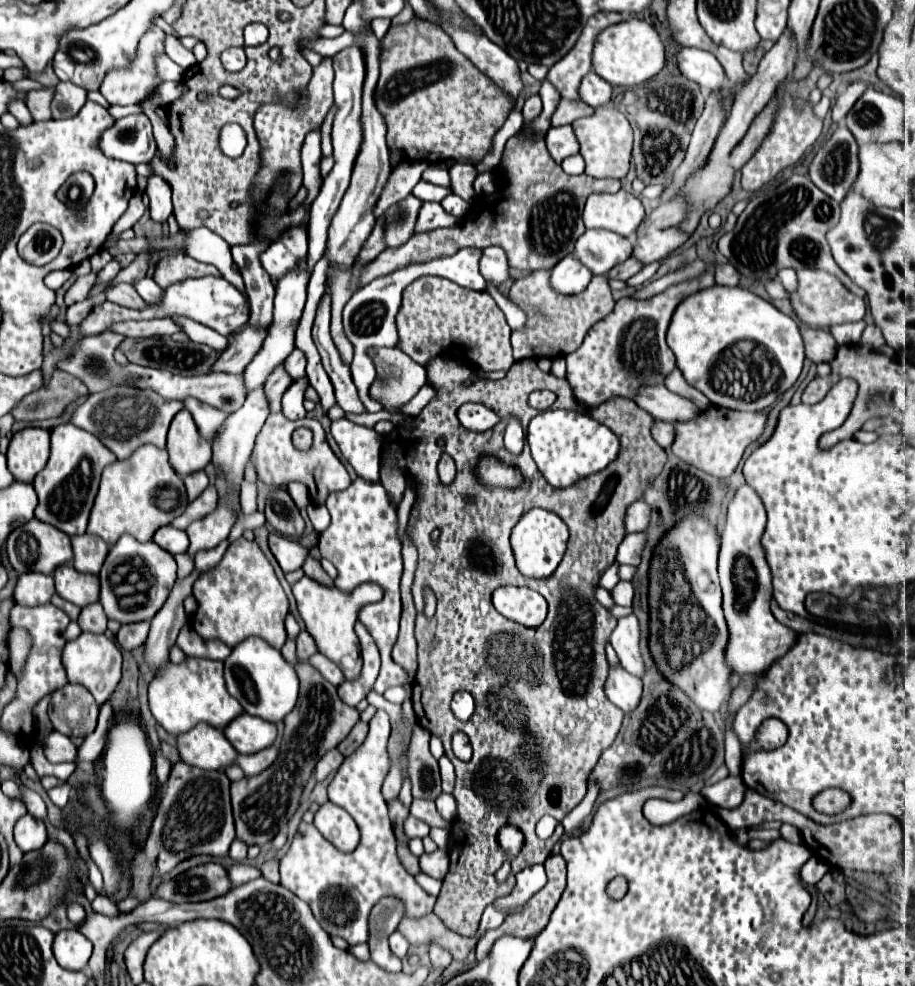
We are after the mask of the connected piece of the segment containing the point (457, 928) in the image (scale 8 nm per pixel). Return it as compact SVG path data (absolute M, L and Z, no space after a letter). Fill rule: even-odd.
M434 358L428 366L428 378L432 386L436 388L436 398L420 412L420 416L414 418L414 428L394 428L392 434L384 436L384 450L396 458L404 474L412 474L414 482L420 484L422 490L422 500L420 500L420 520L416 522L412 530L414 544L418 548L418 568L416 568L416 578L412 586L414 602L416 602L416 642L418 642L418 672L414 680L414 710L418 716L418 724L424 726L426 730L432 730L432 734L440 736L444 742L446 756L456 768L456 784L452 796L456 798L456 818L448 836L448 856L450 856L450 868L448 874L442 880L442 890L438 894L434 914L454 932L460 936L470 936L476 934L482 912L486 910L488 904L492 904L496 898L510 894L514 888L516 880L514 876L534 864L542 864L550 852L552 846L562 838L564 828L562 820L564 816L582 802L586 794L586 776L592 772L596 762L600 760L600 754L604 748L612 746L624 712L614 706L606 694L604 694L604 682L608 678L608 660L606 660L606 644L610 640L612 630L616 628L616 618L610 614L608 608L604 608L596 598L594 590L598 588L598 580L604 574L608 566L616 560L616 550L620 542L626 536L624 530L624 516L626 508L640 500L644 490L650 486L650 482L662 472L666 464L666 452L656 444L652 438L650 430L654 426L654 418L636 406L634 402L626 398L614 398L602 404L600 408L590 408L588 414L598 420L600 424L608 426L622 442L622 452L620 456L606 466L602 472L596 472L592 476L582 478L574 486L568 486L566 490L552 488L548 482L544 482L542 474L538 474L536 464L532 462L530 450L524 450L520 456L512 456L510 452L504 450L502 438L506 430L506 420L508 418L518 418L520 424L528 424L532 416L538 412L528 406L528 394L532 390L552 390L556 394L556 406L564 410L576 410L576 412L586 412L578 402L574 402L572 390L566 382L566 378L556 378L552 374L542 372L536 366L536 360L524 360L524 362L514 362L512 368L508 370L506 378L492 382L492 380L480 380L476 378L474 368L468 364L462 364L452 358ZM474 378L476 382L468 388L462 386L464 380ZM464 402L480 402L488 408L492 408L498 416L502 416L500 424L496 424L492 430L480 434L480 432L470 432L466 430L456 416L456 410ZM444 438L444 448L440 448L436 442ZM442 454L450 454L456 462L456 478L448 486L444 486L438 478L438 460ZM482 456L512 456L512 466L518 466L518 470L524 476L524 482L520 488L494 488L486 486L478 480L476 476L476 466ZM608 480L614 480L614 490L608 498L606 508L596 510L596 498L602 492L602 484ZM466 494L472 496L472 504L466 504L464 498ZM536 504L548 504L548 510L558 514L572 538L568 538L568 550L560 562L560 566L550 574L548 578L534 580L526 578L518 572L514 554L510 548L510 532L526 514L530 508ZM432 530L440 530L440 540L436 546L430 542ZM564 578L566 578L566 610L564 610ZM424 586L430 586L430 590L436 596L436 614L432 618L424 616ZM500 586L528 586L536 592L540 592L546 602L548 602L548 618L544 620L542 626L536 630L528 630L496 612L492 606L492 592ZM458 690L466 690L474 696L476 702L476 712L468 722L460 722L454 718L450 710L450 700ZM456 732L464 732L470 738L472 744L472 760L470 762L460 762L454 752L452 752L452 736ZM550 814L558 820L558 826L554 834L548 840L540 840L534 832L536 822L544 816ZM514 824L522 830L524 834L524 848L522 852L512 860L512 876L506 882L496 880L496 872L506 860L506 854L500 850L496 842L496 834L502 826Z

